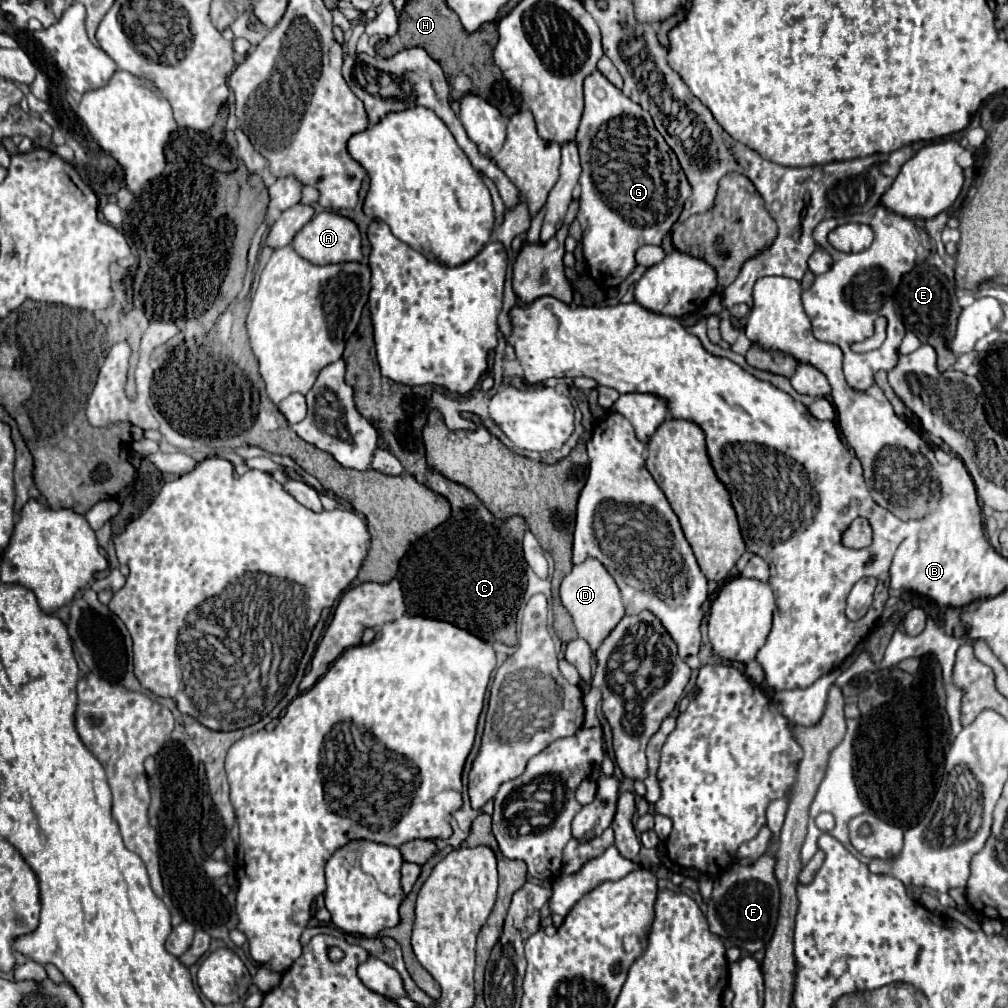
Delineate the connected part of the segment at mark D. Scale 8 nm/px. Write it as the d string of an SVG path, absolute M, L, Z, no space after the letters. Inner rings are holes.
M590 558L584 564L572 568L572 572L562 580L560 598L562 598L562 604L566 606L566 610L570 612L572 620L574 620L578 636L584 638L594 652L598 650L598 646L604 642L604 638L614 630L614 626L624 616L620 590L616 586L614 578L594 558Z

